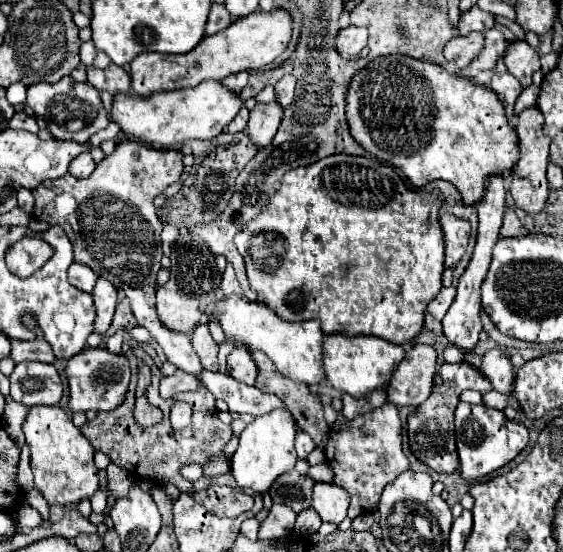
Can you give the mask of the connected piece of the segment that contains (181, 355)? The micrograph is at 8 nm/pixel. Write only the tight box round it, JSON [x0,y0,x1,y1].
[32,141,202,375]

